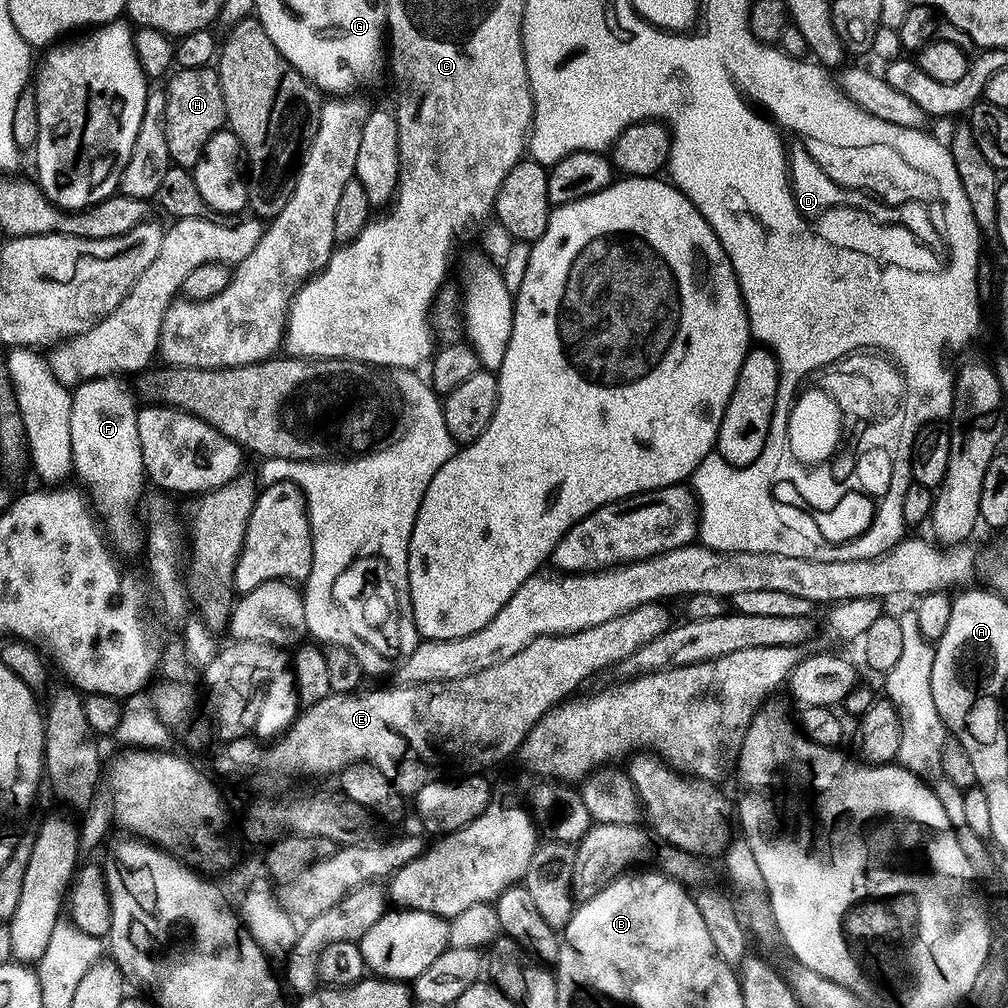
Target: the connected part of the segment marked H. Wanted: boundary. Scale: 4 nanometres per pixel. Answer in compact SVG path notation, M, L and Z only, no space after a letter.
M212 66L177 67L167 80L168 88L163 89L166 150L170 150L170 158L175 167L191 170L195 168L198 158L204 152L206 142L210 142L215 132L221 131L226 124L226 106L222 98L220 74Z

